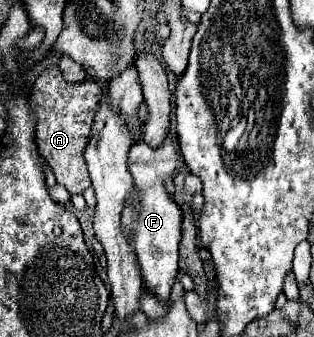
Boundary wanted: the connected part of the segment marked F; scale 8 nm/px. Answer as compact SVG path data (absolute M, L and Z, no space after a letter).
M167 137L165 145L153 149L145 141L137 141L129 149L127 165L135 181L135 195L139 199L139 207L127 205L123 211L123 227L129 233L129 241L137 253L137 261L141 267L141 275L145 281L145 287L151 289L159 301L167 301L171 287L175 283L175 277L179 273L177 269L177 247L181 239L181 209L175 205L175 201L169 197L165 189L165 179L173 175L173 169L177 167L177 147L173 145L173 139Z

